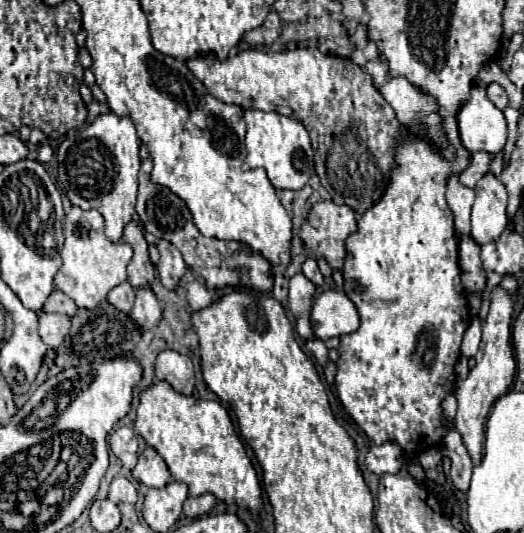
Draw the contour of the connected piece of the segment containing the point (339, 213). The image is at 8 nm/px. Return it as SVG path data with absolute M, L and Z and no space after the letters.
M322 200L310 208L306 222L300 226L300 238L314 256L322 256L332 268L342 270L346 256L344 242L354 228L356 214L350 206Z

